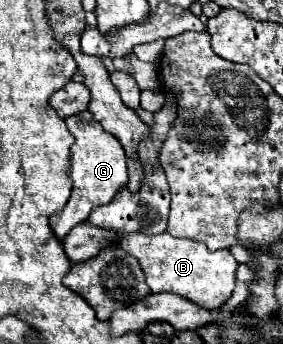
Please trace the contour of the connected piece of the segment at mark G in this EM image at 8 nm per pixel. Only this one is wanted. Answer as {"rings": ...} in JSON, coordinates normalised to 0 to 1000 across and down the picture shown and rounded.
{"rings":[[[297,323],[297,328],[254,334],[233,346],[233,363],[269,404],[254,422],[247,485],[240,485],[240,509],[247,509],[261,544],[254,544],[254,567],[247,567],[233,602],[212,613],[212,625],[198,619],[177,631],[177,660],[205,695],[226,695],[261,654],[311,637],[311,625],[325,619],[332,602],[382,596],[396,584],[396,573],[452,538],[438,433],[424,427],[410,398],[375,387],[353,369],[353,358],[339,358],[339,346],[325,346],[325,328]]]}

